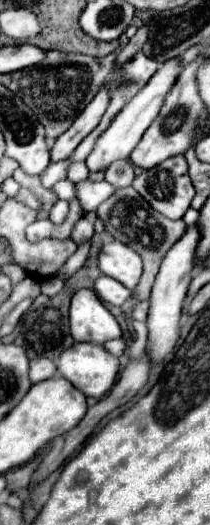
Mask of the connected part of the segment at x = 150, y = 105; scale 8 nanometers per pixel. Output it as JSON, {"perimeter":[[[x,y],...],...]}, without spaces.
{"perimeter":[[[181,57],[177,59],[169,59],[167,63],[163,63],[155,75],[149,79],[149,83],[131,99],[131,103],[127,103],[127,107],[111,121],[111,125],[105,129],[105,133],[99,137],[99,141],[95,143],[93,153],[87,157],[87,167],[89,171],[105,171],[113,161],[119,159],[127,159],[129,153],[135,149],[135,145],[141,141],[143,133],[147,131],[147,127],[153,123],[153,119],[159,115],[161,111],[161,103],[165,101],[165,95],[169,93],[169,87],[173,87],[173,81],[177,81],[177,75],[181,75],[183,71],[183,61]]]}

